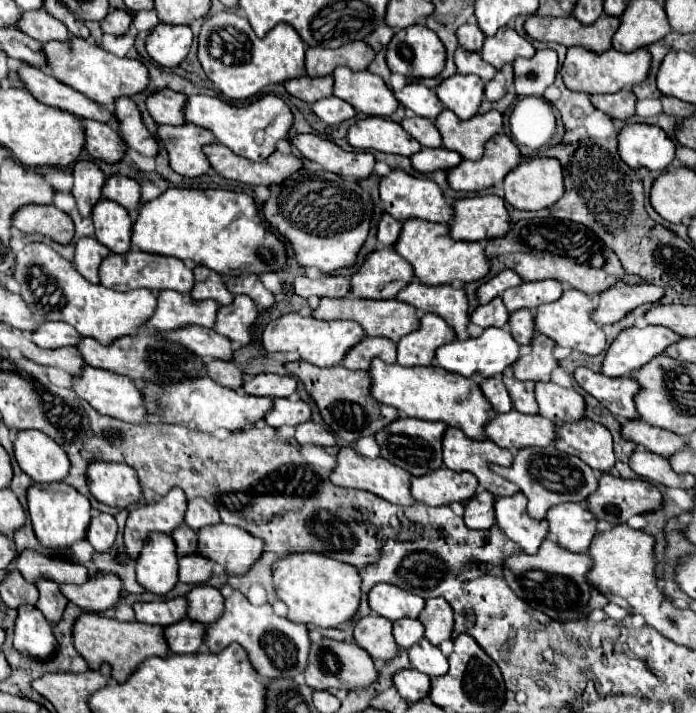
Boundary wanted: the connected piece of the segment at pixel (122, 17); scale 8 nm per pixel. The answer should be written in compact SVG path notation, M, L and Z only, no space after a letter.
M111 10L103 20L101 20L101 30L105 34L113 34L113 36L121 36L129 30L131 26L131 14L127 10Z

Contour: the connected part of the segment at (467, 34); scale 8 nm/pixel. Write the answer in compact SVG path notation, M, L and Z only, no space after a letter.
M463 24L457 28L457 42L465 50L479 52L483 40L485 40L485 34L481 34L481 28L477 24Z

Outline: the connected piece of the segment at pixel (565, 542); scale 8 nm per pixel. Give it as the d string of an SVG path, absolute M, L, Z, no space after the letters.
M585 502L557 504L547 514L549 534L569 552L587 552L597 530L597 516L591 516Z

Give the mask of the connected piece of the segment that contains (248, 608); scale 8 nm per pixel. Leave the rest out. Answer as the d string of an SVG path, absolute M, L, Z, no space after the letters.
M233 590L233 594L225 598L223 616L207 626L203 642L207 644L209 652L221 652L231 642L241 644L245 652L249 652L249 662L263 678L285 678L303 672L311 646L305 624L295 624L287 618L277 616L271 604L255 606L237 590Z

